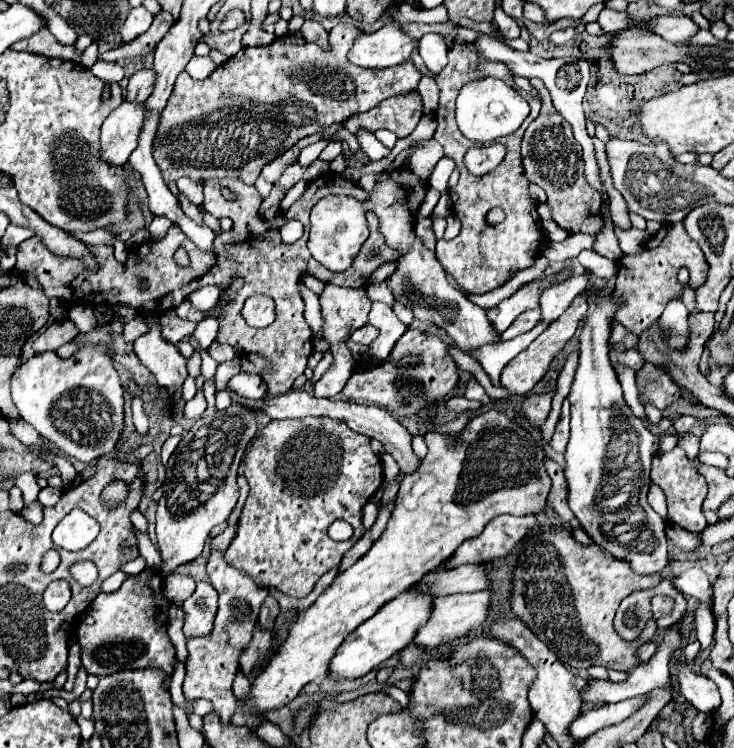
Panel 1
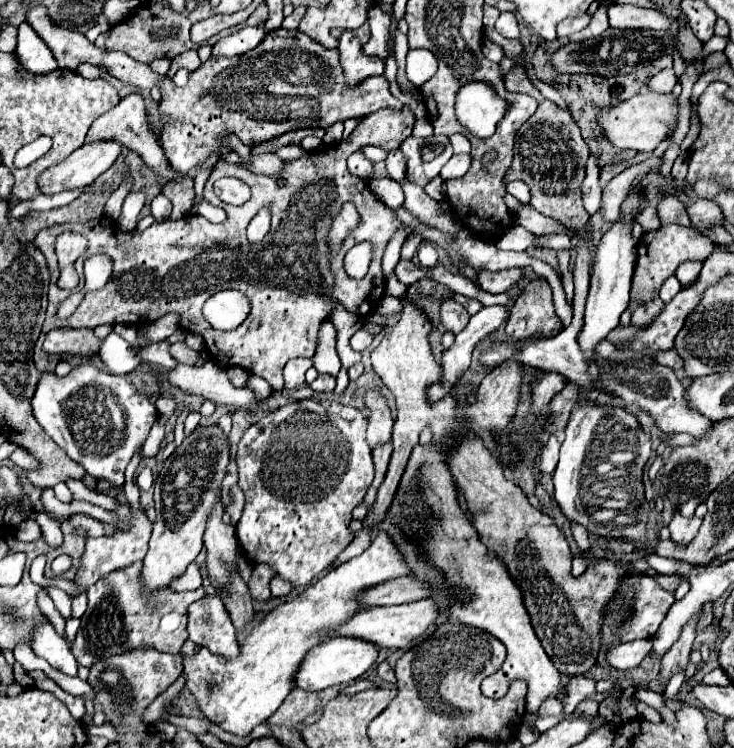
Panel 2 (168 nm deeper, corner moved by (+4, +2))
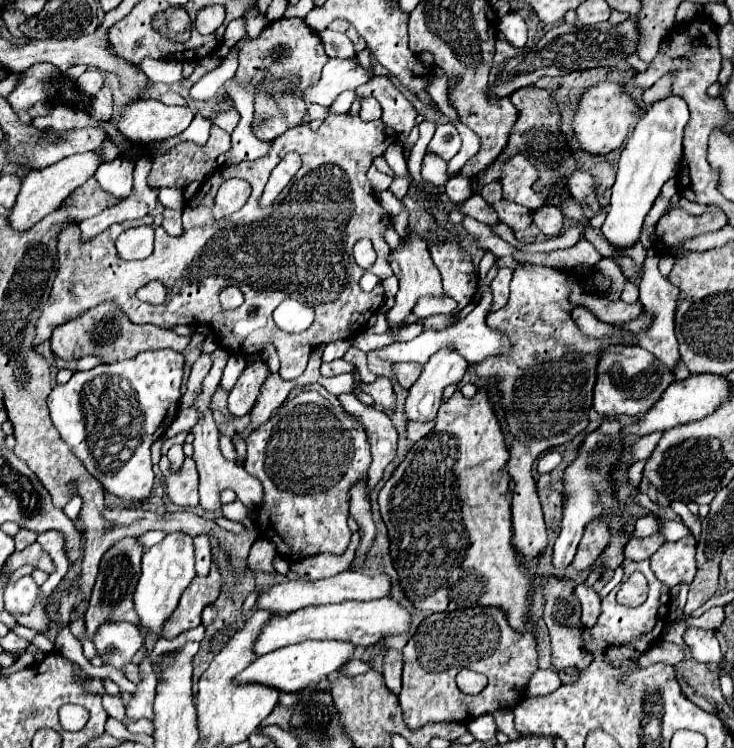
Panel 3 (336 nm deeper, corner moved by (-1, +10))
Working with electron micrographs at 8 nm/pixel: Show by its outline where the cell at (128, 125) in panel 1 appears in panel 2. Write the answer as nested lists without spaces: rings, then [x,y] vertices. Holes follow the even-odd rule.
[[[115,139],[85,143],[81,149],[73,151],[63,163],[47,169],[39,177],[41,191],[45,195],[51,195],[91,185],[101,173],[105,173],[115,163],[121,151],[123,145]]]

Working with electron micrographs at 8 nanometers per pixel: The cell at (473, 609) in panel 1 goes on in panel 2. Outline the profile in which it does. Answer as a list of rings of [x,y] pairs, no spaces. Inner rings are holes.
[[[433,599],[393,605],[393,607],[371,607],[363,613],[357,613],[347,625],[341,625],[335,635],[347,635],[347,637],[365,637],[365,641],[371,641],[379,647],[387,649],[405,649],[411,647],[413,641],[425,633],[429,625],[433,625],[439,617],[439,607]]]

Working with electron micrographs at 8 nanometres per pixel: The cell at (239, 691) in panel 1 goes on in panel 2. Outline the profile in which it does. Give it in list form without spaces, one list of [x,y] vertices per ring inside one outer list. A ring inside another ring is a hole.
[[[203,595],[189,605],[189,639],[223,659],[235,659],[239,645],[229,613],[217,595]]]

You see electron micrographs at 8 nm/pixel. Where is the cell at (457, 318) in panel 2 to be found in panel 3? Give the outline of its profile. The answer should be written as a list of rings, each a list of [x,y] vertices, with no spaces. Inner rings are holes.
[[[442,295],[442,297],[422,297],[422,301],[418,301],[414,305],[414,315],[418,319],[430,317],[430,315],[448,315],[454,307],[456,307],[456,301],[452,297],[448,297],[448,295]]]

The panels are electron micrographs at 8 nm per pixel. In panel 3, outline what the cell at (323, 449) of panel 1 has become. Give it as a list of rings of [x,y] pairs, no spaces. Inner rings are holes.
[[[312,391],[300,395],[290,395],[278,409],[272,413],[270,421],[260,425],[246,439],[248,455],[244,461],[244,469],[262,481],[264,485],[264,503],[258,509],[258,531],[262,537],[270,539],[282,557],[290,561],[312,557],[318,553],[334,553],[340,555],[346,551],[352,531],[348,529],[348,493],[356,483],[360,473],[368,471],[372,457],[368,453],[368,441],[364,427],[358,421],[352,421],[344,407],[334,397],[334,401],[324,399],[320,393]]]

